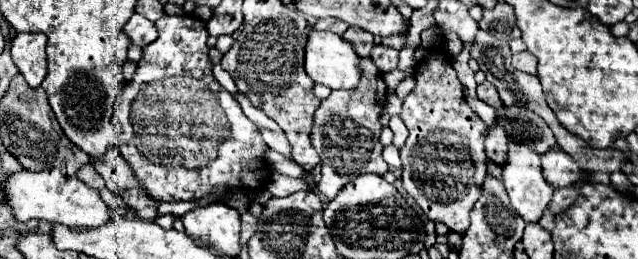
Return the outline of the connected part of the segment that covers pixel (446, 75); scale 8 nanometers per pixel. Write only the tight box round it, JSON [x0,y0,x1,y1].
[400,51,486,233]

